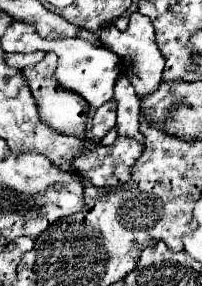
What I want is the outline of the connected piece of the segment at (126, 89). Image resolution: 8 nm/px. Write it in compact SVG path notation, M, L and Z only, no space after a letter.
M120 74L114 86L114 98L118 102L118 134L132 136L138 144L144 146L144 136L140 132L140 104L134 92L134 86L128 82L124 74Z

